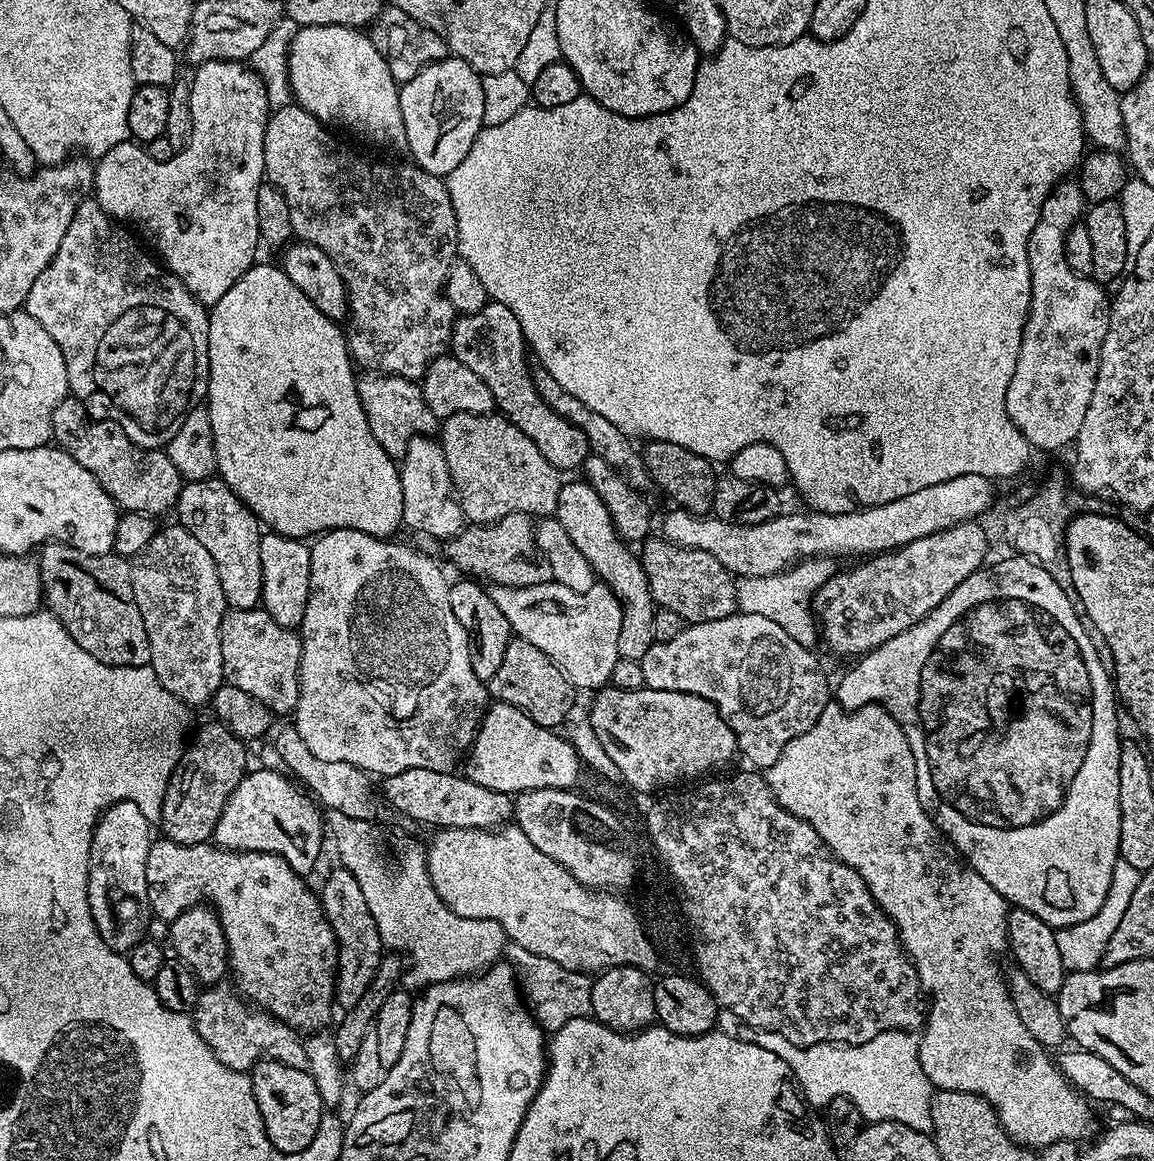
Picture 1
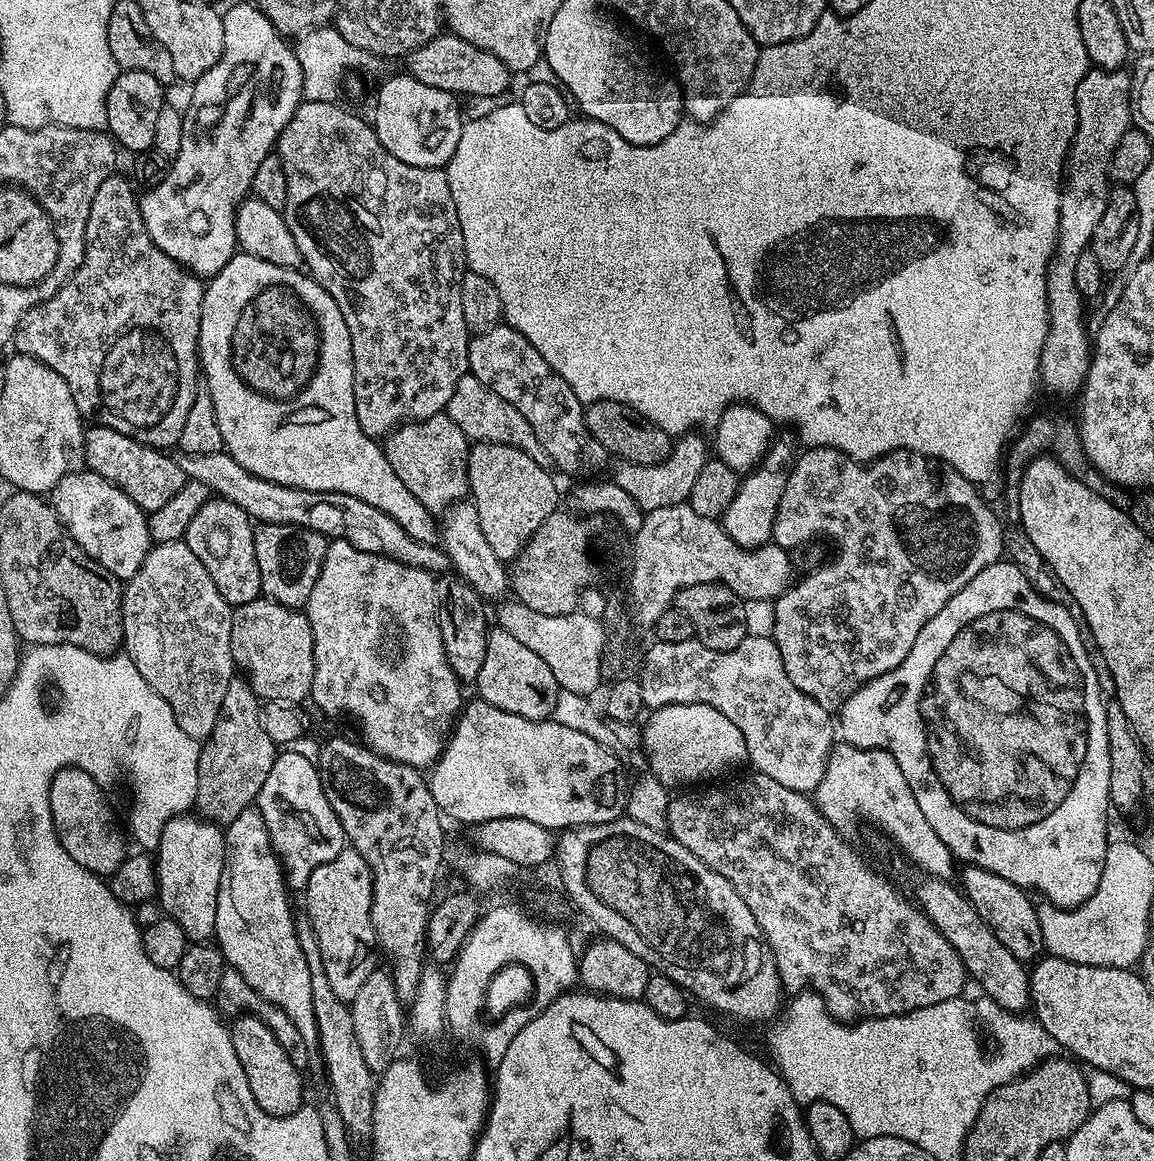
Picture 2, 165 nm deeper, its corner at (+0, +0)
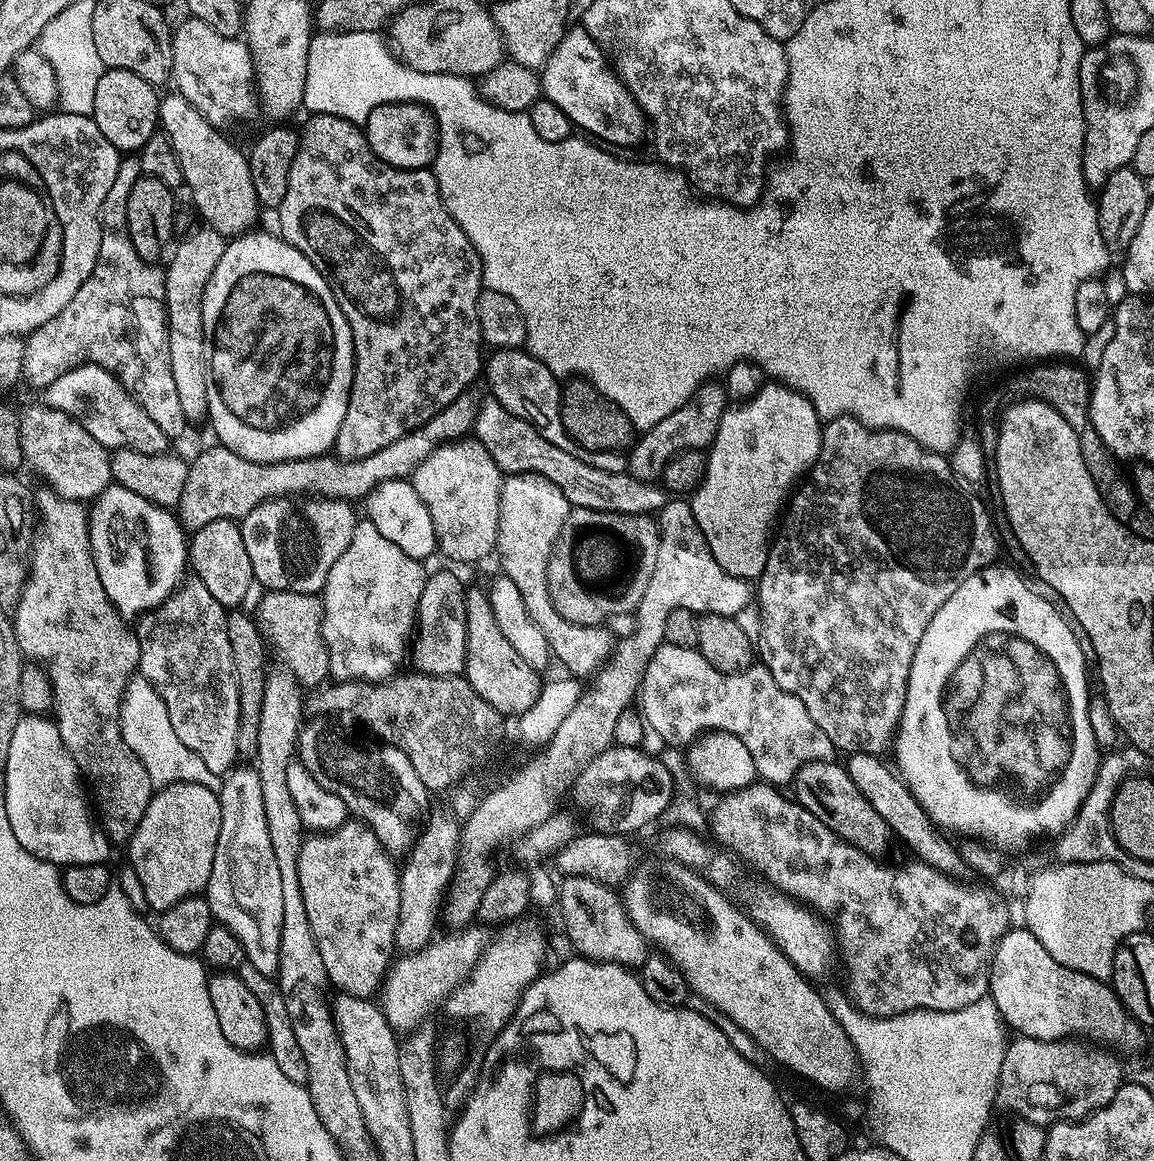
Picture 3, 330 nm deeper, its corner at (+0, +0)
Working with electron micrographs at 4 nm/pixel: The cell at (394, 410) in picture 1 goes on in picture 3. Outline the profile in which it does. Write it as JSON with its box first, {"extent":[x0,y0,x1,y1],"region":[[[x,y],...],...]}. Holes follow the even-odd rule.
{"extent":[410,438,500,564],"region":[[[475,438],[441,444],[413,470],[410,482],[430,510],[439,555],[456,564],[476,564],[493,555],[500,513],[500,468]]]}

